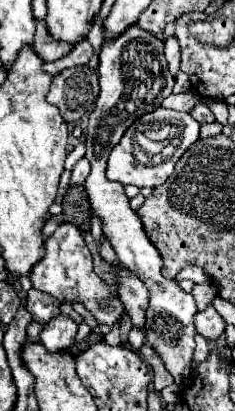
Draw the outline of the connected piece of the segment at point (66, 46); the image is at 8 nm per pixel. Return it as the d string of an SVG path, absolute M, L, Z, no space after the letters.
M39 21L35 37L33 37L33 45L35 45L35 53L39 53L43 57L43 61L57 61L57 59L65 57L67 53L71 53L71 49L75 47L71 43L53 39L45 27L45 21Z

